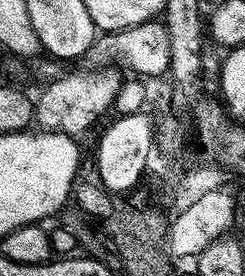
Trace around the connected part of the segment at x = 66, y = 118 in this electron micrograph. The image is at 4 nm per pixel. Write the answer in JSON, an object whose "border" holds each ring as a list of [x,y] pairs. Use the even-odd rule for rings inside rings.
{"border":[[[105,68],[93,69],[88,73],[70,73],[66,77],[60,75],[55,79],[47,82],[48,86],[41,91],[40,97],[35,102],[35,124],[44,131],[59,131],[65,135],[77,135],[76,133],[84,133],[104,112],[109,108],[110,110],[115,106],[116,97],[119,95],[121,87],[121,78],[111,77],[111,72]]]}

